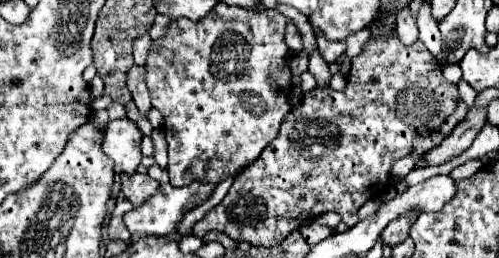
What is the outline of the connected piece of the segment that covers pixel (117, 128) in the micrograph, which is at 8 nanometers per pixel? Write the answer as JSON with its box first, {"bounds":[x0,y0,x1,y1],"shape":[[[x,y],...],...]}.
{"bounds":[102,119,142,173],"shape":[[[118,119],[106,125],[102,149],[114,161],[114,173],[136,173],[136,167],[142,159],[140,141],[142,133],[130,119]]]}

